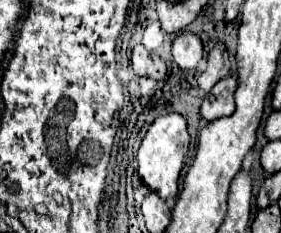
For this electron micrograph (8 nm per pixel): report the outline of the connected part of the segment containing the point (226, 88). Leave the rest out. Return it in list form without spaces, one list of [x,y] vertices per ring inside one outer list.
[[[227,76],[223,80],[219,80],[205,96],[203,104],[201,104],[201,116],[211,122],[215,118],[227,116],[231,114],[231,110],[235,110],[235,102],[233,102],[233,94],[235,94],[235,86],[237,86],[237,78],[235,76]]]

